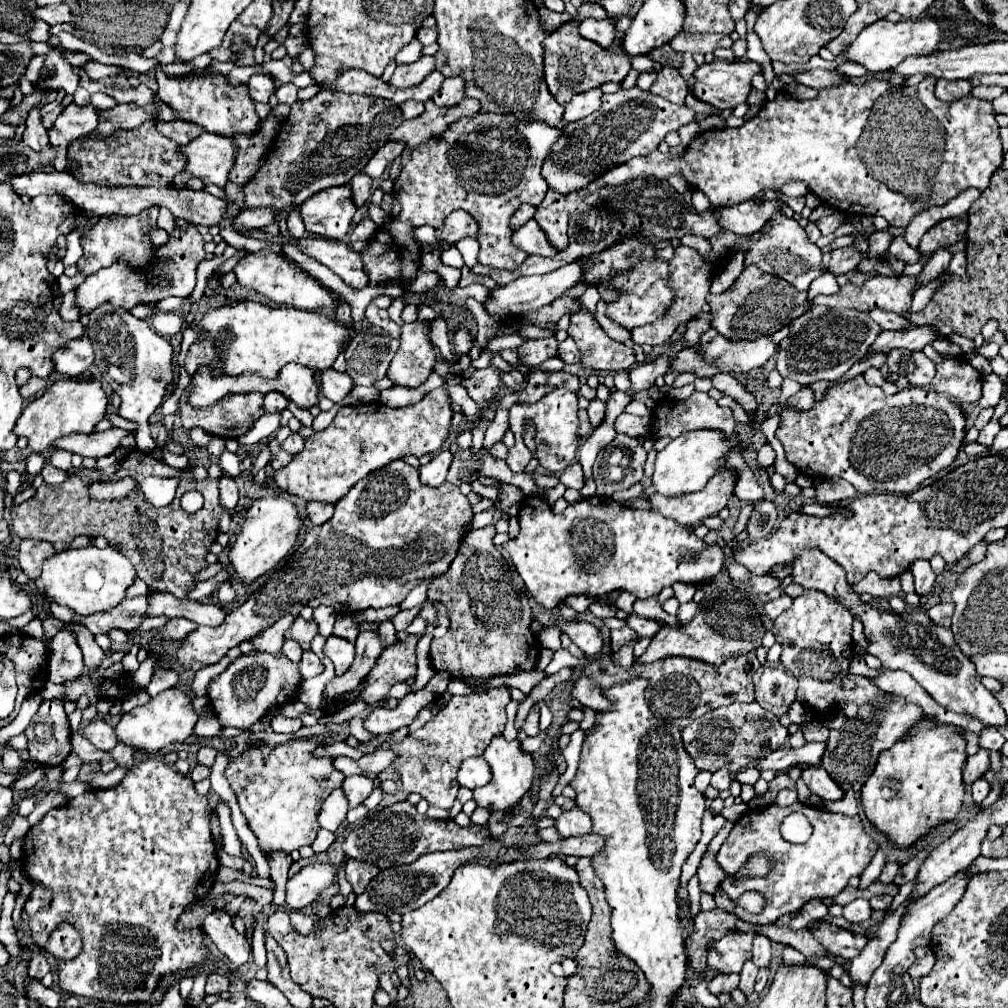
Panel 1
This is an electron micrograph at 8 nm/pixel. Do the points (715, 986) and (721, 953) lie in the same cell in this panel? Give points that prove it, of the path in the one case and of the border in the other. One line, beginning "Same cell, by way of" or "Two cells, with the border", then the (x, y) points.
Two cells, with the border (713, 974), (740, 973)

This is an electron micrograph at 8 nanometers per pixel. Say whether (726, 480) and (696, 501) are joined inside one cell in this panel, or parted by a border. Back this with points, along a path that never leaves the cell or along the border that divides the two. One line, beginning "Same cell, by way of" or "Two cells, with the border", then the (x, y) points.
Same cell, by way of (715, 498)

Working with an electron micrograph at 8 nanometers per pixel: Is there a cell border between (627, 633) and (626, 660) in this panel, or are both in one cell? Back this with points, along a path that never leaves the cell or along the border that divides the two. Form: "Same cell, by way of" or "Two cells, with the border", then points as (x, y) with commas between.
Two cells, with the border (613, 653), (618, 652), (625, 644), (628, 644), (631, 640), (636, 639)

